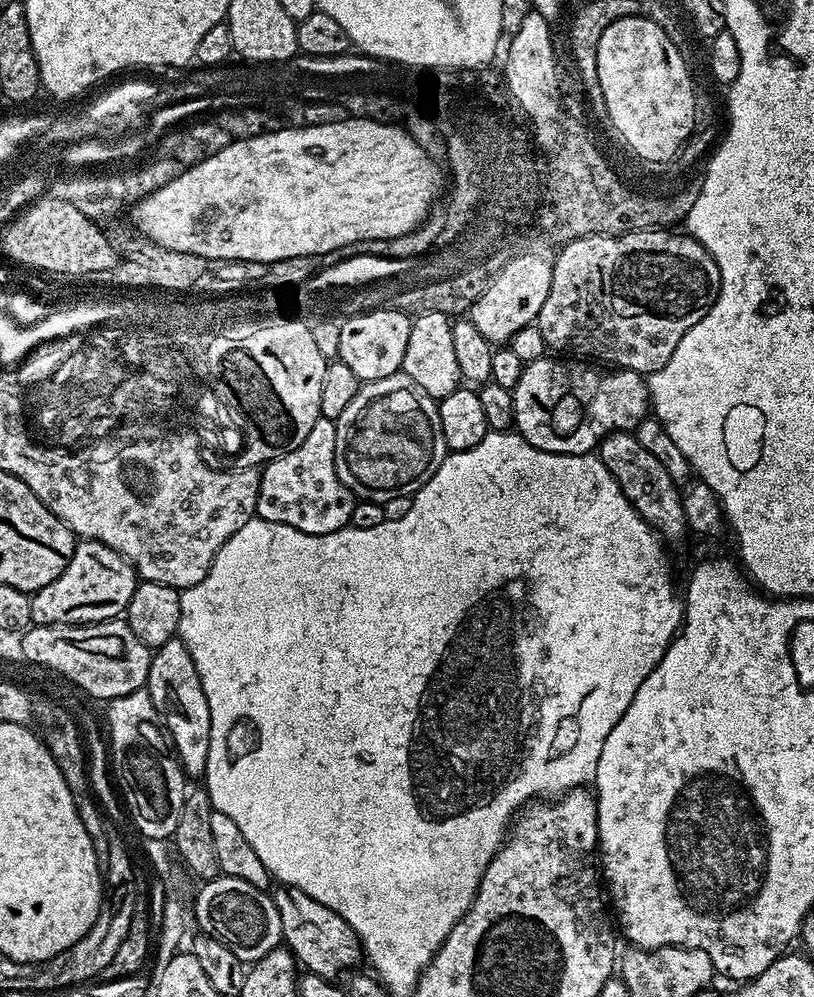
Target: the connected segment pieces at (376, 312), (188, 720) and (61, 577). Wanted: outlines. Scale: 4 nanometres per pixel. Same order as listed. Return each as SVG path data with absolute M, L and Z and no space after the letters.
M374 308L349 316L340 324L338 334L339 360L362 382L390 378L397 375L404 367L406 342L410 342L410 330L413 317L396 308Z
M179 638L167 640L162 647L153 651L146 691L154 702L156 715L164 731L168 734L168 739L185 777L203 777L210 754L210 706L206 702L206 694L202 690L202 682L198 678L198 670L194 666L194 658L190 658L190 650L186 650L186 646Z
M80 540L66 570L62 570L62 574L58 574L54 582L31 593L32 624L97 624L103 620L123 617L127 613L128 603L137 583L136 572L126 558L122 558L114 550L110 550L110 546L97 540Z

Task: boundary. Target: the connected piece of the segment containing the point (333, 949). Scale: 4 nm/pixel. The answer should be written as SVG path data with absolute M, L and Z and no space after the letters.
M276 886L270 895L278 910L278 918L282 922L282 940L289 952L296 957L296 963L301 969L311 975L321 976L323 980L335 981L336 976L343 977L362 960L360 940L354 930L330 906L322 906L322 902L314 902L310 894L302 894L302 890L287 886Z

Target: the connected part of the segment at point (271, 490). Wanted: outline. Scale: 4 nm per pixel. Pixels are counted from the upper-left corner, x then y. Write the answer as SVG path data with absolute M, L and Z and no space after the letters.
M314 420L310 434L306 434L306 442L278 458L269 460L260 472L260 489L256 503L256 516L266 522L282 522L286 526L294 526L294 530L302 530L306 534L330 534L339 528L347 528L352 522L352 511L357 504L357 497L338 478L336 469L336 421Z

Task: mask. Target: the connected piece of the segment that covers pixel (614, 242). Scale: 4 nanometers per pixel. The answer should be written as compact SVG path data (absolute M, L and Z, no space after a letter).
M659 227L626 232L618 236L583 236L577 240L571 240L557 252L560 253L554 256L550 294L546 294L546 302L542 302L542 310L537 314L535 323L537 330L542 334L545 345L549 349L557 348L560 352L573 352L576 356L593 356L596 360L605 360L608 363L605 365L615 366L620 370L641 374L651 374L662 370L662 366L670 362L670 354L674 354L682 337L687 332L691 332L692 327L699 324L702 317L707 316L720 292L722 277L708 249L698 243L693 236L687 234L679 236L676 230L665 230Z

